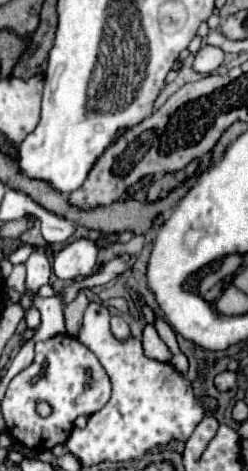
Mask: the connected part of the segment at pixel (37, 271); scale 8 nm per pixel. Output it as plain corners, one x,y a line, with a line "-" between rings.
33,251
31,257
27,259
25,267
27,267
27,295
35,295
37,289
41,285
45,285
49,281
51,275
51,261
47,255
39,255
41,251

